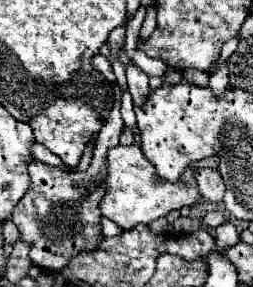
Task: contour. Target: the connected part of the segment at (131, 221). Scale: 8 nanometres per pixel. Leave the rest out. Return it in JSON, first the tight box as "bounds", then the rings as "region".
{"bounds":[98,143,200,231],"region":[[[136,143],[116,145],[108,149],[104,187],[106,187],[106,193],[98,209],[104,217],[114,221],[124,231],[134,229],[138,223],[152,223],[158,217],[166,217],[172,209],[182,209],[186,205],[192,207],[196,201],[200,201],[198,187],[194,181],[194,172],[191,168],[187,168],[182,174],[181,181],[176,183],[168,183],[160,177],[156,181],[154,165],[144,157],[142,149]]]}

